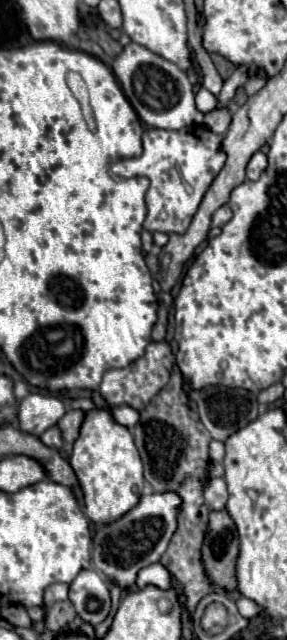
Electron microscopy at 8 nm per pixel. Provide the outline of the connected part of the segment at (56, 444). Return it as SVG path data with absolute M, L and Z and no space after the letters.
M58 425L50 427L48 431L44 431L40 435L40 439L42 439L44 445L48 445L52 449L62 449L62 445L64 445L64 439L62 439L62 433L60 433L60 427Z

